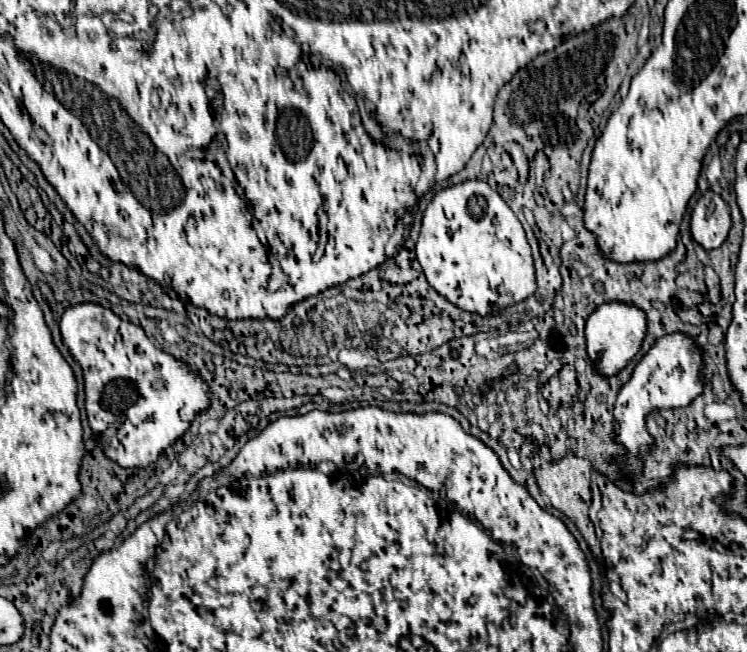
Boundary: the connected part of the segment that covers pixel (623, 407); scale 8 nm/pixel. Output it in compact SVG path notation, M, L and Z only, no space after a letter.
M671 334L663 336L655 342L655 346L643 356L643 360L635 366L631 380L621 388L617 402L615 402L615 420L619 424L617 428L617 442L625 444L627 448L627 470L631 478L637 478L641 474L641 460L639 452L645 452L651 448L651 436L645 430L645 416L649 414L649 408L653 410L667 410L667 408L681 408L687 406L697 394L701 394L703 384L699 376L699 364L701 362L701 348L693 346L689 336L685 334Z

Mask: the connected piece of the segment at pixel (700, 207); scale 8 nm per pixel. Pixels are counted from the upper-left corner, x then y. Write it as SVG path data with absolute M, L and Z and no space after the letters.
M707 190L699 198L699 202L691 214L693 238L705 250L713 250L725 242L729 228L731 228L731 214L729 214L727 202L713 190Z

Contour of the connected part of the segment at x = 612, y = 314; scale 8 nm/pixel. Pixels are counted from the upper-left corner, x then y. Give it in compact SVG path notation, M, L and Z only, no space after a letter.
M605 302L599 304L591 316L587 318L585 336L587 336L587 352L593 362L597 362L597 372L603 376L613 376L627 366L627 362L639 352L641 342L647 334L647 314L627 302Z

